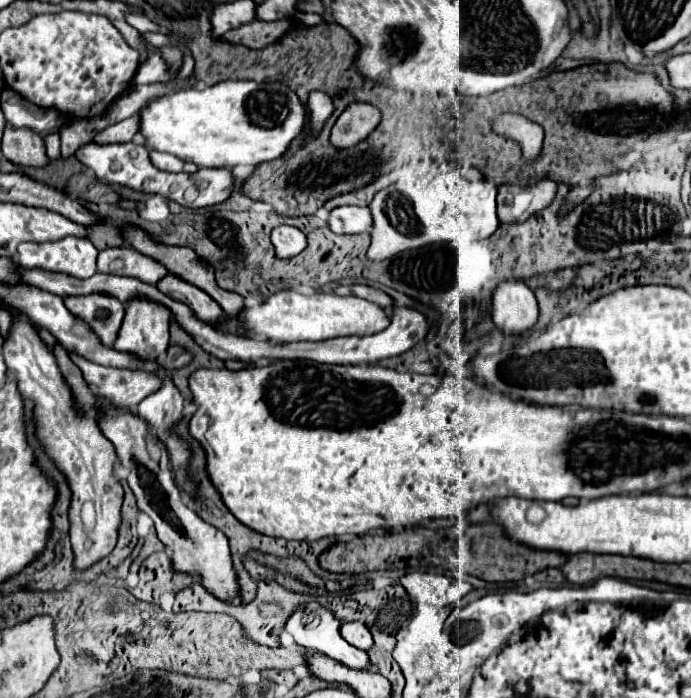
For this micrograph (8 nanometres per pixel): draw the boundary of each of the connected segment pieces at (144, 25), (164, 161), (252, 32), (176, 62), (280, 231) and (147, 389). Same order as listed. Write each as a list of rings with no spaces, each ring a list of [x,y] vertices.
[[[126,13],[126,21],[136,27],[140,33],[146,33],[146,31],[160,31],[162,33],[162,27],[154,25],[152,21],[148,21],[144,15],[134,15],[134,13]]]
[[[150,151],[150,161],[154,163],[154,167],[162,169],[162,171],[184,171],[184,173],[192,173],[198,167],[192,163],[186,163],[174,155],[168,153],[160,153],[160,151]]]
[[[280,19],[280,21],[254,21],[248,25],[242,25],[242,29],[224,33],[224,39],[230,39],[230,43],[242,43],[252,49],[266,47],[274,43],[280,35],[286,33],[290,27],[290,19]]]
[[[170,45],[170,47],[160,47],[160,49],[156,49],[160,55],[162,55],[162,59],[170,65],[170,73],[178,73],[180,69],[182,69],[182,51],[178,51],[178,47],[174,47],[174,45]]]
[[[280,225],[272,231],[272,243],[276,247],[276,255],[280,259],[290,259],[296,257],[298,253],[302,253],[308,245],[306,235],[290,225]]]
[[[70,355],[70,357],[80,367],[86,383],[98,393],[98,397],[108,401],[114,407],[132,409],[146,395],[154,393],[160,387],[158,377],[148,375],[144,371],[110,369],[110,367],[102,367],[92,361],[86,361],[82,357],[76,357],[76,355]]]

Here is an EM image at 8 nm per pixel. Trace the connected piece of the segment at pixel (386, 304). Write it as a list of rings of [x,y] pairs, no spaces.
[[[354,283],[354,285],[348,285],[348,287],[336,287],[334,293],[338,295],[356,295],[356,297],[362,297],[382,309],[390,309],[394,305],[394,299],[390,295],[386,295],[384,291],[376,289],[376,287],[370,287],[370,285],[360,285],[360,283]]]

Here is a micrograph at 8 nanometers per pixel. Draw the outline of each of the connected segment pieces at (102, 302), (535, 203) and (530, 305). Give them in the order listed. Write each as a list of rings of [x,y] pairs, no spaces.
[[[68,295],[64,297],[64,305],[70,307],[70,313],[86,319],[102,343],[112,345],[116,341],[124,319],[124,305],[114,295]]]
[[[540,181],[532,187],[520,187],[520,185],[500,185],[498,187],[498,219],[500,223],[522,223],[530,217],[530,213],[536,213],[544,209],[556,195],[556,183],[554,181]]]
[[[516,277],[504,279],[492,293],[492,321],[504,333],[522,333],[534,327],[538,303],[534,291]]]

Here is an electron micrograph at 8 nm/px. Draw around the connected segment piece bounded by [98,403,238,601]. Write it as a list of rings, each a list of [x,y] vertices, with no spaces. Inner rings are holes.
[[[106,403],[104,409],[106,411],[98,419],[98,425],[106,439],[112,441],[116,455],[122,459],[124,467],[130,467],[128,485],[136,495],[138,509],[152,517],[160,541],[174,551],[174,569],[184,573],[198,573],[202,577],[202,583],[224,601],[238,599],[238,583],[230,559],[228,539],[222,531],[202,521],[188,505],[182,503],[180,489],[170,471],[170,457],[166,447],[160,445],[158,439],[148,433],[146,421],[138,415],[132,415],[130,411],[116,413],[116,409],[112,409]]]

